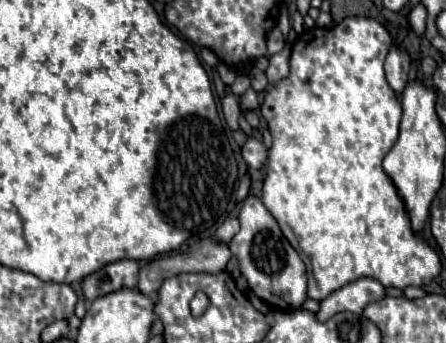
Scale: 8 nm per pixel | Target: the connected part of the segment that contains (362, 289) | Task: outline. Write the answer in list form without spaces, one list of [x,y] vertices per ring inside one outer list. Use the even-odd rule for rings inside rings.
[[[358,279],[352,281],[338,291],[330,293],[326,299],[320,301],[320,309],[316,313],[318,321],[328,321],[332,315],[340,311],[360,313],[368,303],[378,301],[384,297],[384,287],[376,279]]]

